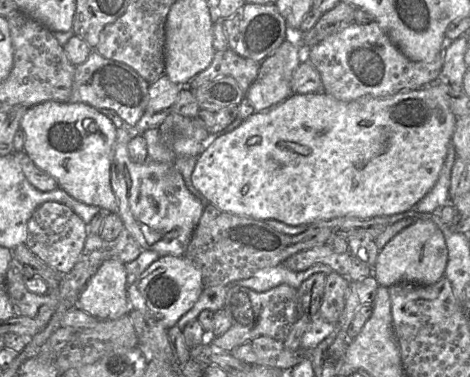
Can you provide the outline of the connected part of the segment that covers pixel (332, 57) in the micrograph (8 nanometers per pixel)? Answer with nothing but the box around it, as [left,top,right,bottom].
[304,21,443,102]

